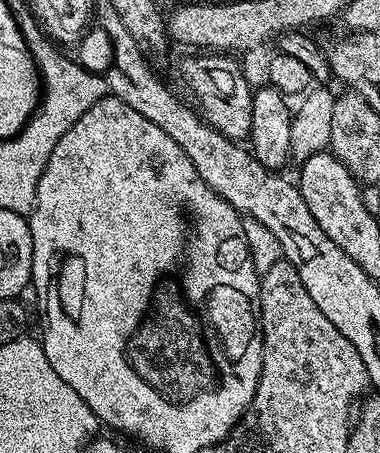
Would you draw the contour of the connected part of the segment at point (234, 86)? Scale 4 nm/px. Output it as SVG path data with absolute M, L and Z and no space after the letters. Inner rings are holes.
M196 56L188 58L180 66L180 78L196 97L195 105L204 121L213 126L222 136L244 140L251 135L253 83L244 79L244 74L230 56Z

